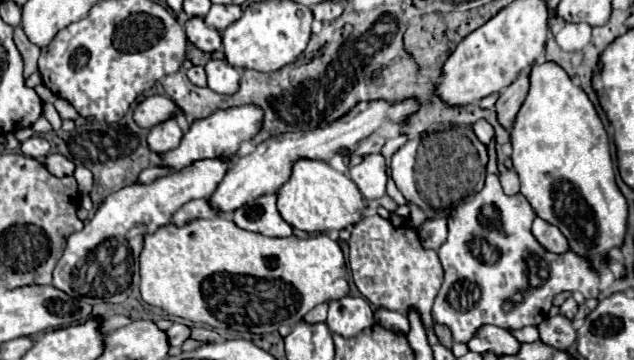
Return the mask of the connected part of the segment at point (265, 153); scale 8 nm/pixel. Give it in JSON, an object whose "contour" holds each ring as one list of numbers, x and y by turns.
{"contour":[[410,97,404,101,360,101,356,103,346,115,342,115,340,119,324,125,324,127,316,127,310,131,294,131,294,133,282,133,282,135,274,135,266,141,262,141,250,155,246,157,234,157,232,165,226,173,226,177,222,179,222,183,218,185,218,189,214,191,214,195,210,197,210,203,214,203,214,207,218,207,220,211,236,211,238,207,246,205,250,199,256,199,260,195,268,195,268,193,278,193,280,187,290,179,292,175,292,167,296,161,300,159,320,159,320,161,330,161,334,155,338,155,340,151,354,153,358,149,358,143,362,139,366,139,368,135,372,135,376,129,380,129,386,121,392,121,396,125,404,125,408,123,410,115,414,115,420,109,420,101]]}

